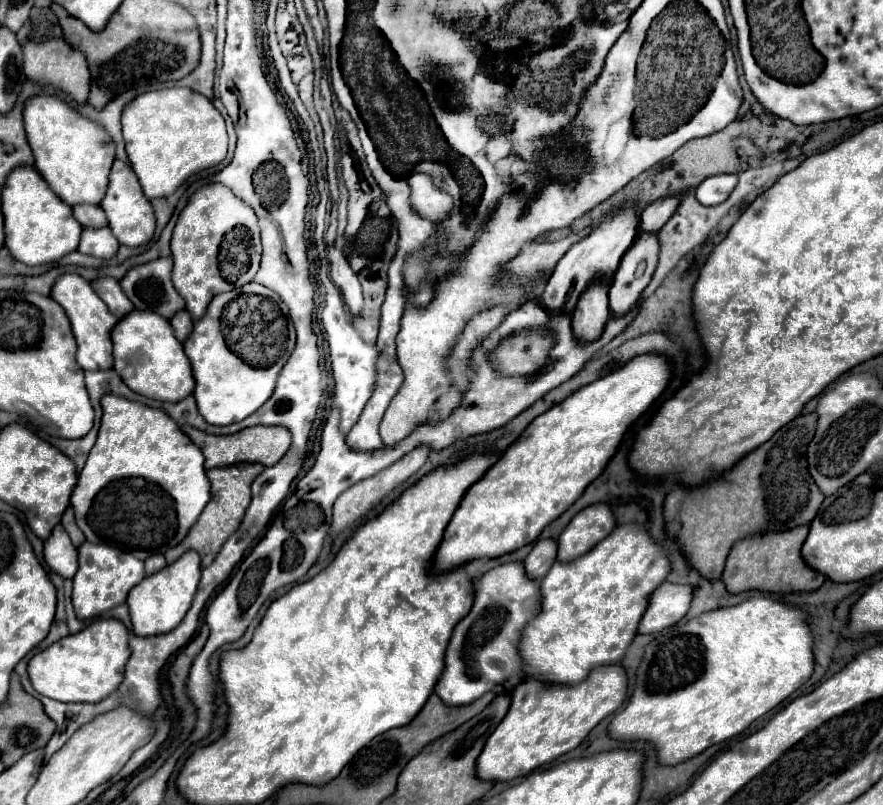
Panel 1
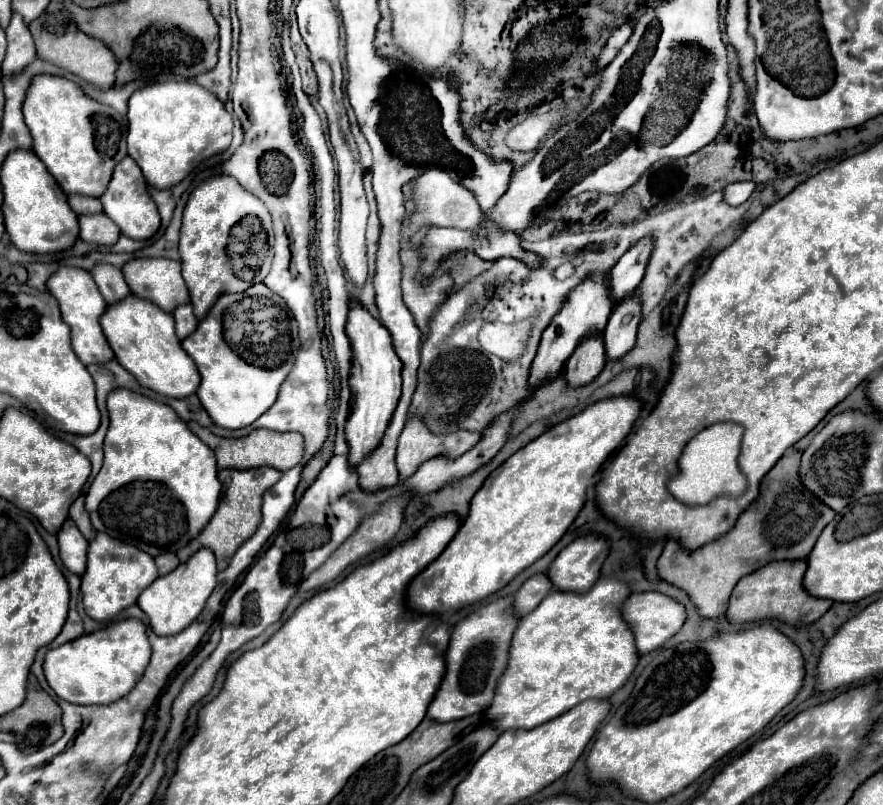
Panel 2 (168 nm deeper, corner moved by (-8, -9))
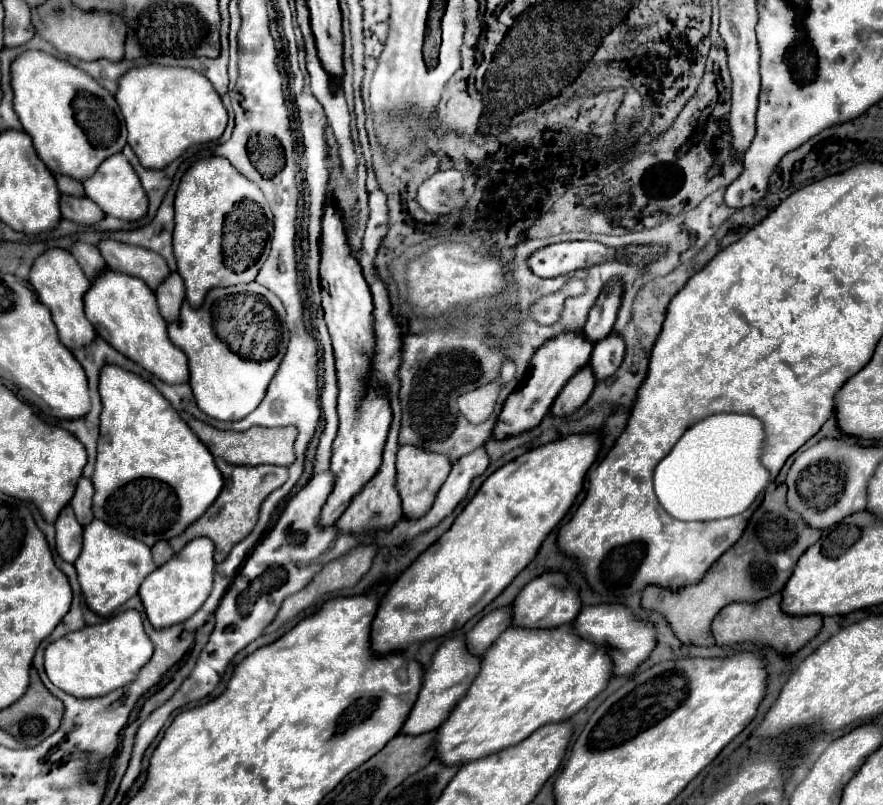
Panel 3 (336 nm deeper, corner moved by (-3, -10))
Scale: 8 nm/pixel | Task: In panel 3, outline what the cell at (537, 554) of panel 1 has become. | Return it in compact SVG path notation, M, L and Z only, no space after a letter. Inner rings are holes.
M503 606L503 608L493 610L491 614L487 614L487 616L485 616L483 620L479 620L479 624L467 634L471 652L483 654L483 652L499 638L499 634L505 632L511 624L513 624L513 608L511 608L511 606Z

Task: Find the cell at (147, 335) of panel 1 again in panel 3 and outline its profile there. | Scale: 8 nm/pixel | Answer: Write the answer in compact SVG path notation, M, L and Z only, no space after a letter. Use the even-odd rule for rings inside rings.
M107 270L91 282L89 292L85 294L85 314L97 336L161 382L173 386L189 380L187 356L171 344L167 336L167 322L159 312L157 298L145 282L115 270Z

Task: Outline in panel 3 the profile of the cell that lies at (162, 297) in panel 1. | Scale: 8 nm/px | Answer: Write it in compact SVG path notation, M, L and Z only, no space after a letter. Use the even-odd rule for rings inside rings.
M103 240L99 244L99 250L111 270L141 278L153 292L171 274L169 266L161 256L157 256L157 252L113 240Z

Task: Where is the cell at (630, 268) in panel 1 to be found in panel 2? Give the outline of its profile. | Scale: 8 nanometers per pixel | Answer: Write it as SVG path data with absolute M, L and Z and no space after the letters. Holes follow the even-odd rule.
M636 295L626 299L626 303L618 303L612 309L608 325L602 333L606 357L616 361L624 357L636 343L636 327L640 323L640 305L636 303Z

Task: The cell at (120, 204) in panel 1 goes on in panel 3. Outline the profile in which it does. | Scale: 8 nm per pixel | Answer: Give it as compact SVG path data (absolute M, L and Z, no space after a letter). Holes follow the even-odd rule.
M121 152L107 158L97 168L97 172L83 182L83 186L85 186L87 198L91 198L109 216L115 216L115 218L125 220L125 222L137 222L147 214L149 202L147 202L145 190L141 188L141 182L137 180L137 174L133 172L133 166L129 164L129 160L125 160L125 156Z

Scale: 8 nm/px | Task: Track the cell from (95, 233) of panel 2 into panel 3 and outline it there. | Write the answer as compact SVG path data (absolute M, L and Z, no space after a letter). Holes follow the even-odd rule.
M61 196L61 214L65 220L77 222L77 224L97 224L105 218L101 208L89 200L89 198L73 198L73 196Z

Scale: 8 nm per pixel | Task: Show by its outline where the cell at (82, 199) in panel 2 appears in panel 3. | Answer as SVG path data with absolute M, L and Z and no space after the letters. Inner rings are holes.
M57 176L57 186L59 186L61 194L67 194L67 196L85 196L83 184L73 180L73 178L69 178L69 176Z

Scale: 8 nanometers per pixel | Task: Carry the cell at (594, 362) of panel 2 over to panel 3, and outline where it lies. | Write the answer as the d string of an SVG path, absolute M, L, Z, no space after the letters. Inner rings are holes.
M589 366L577 370L577 374L563 386L563 390L559 392L559 396L555 398L553 406L551 406L551 414L553 416L567 416L571 412L575 412L593 392L595 388L595 376L593 370Z

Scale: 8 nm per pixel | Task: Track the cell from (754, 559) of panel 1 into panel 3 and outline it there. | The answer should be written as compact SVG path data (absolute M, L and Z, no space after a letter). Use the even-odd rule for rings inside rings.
M781 592L759 600L757 604L729 604L725 606L713 620L713 636L717 644L735 644L735 642L761 642L773 646L781 654L793 654L799 648L803 648L821 628L823 618L819 614L807 614L807 616L791 616L781 610Z

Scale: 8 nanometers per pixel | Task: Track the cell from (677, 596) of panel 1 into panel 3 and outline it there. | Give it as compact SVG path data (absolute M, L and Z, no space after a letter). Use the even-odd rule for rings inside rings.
M597 604L597 606L585 606L579 616L575 618L575 632L591 642L597 642L607 648L609 656L615 662L615 676L631 674L635 672L653 652L657 644L657 630L653 622L645 622L635 618L635 614L623 606L623 604Z

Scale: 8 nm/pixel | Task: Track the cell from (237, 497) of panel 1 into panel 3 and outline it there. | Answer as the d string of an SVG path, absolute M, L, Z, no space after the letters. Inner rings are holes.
M215 460L217 468L223 476L223 490L217 496L217 500L207 508L207 512L193 524L193 528L187 528L181 536L173 538L169 544L175 552L179 552L185 544L189 544L189 540L195 538L209 538L215 544L215 562L221 562L229 556L231 548L241 542L257 524L257 516L259 516L259 506L261 502L279 486L285 484L287 480L287 468L283 466L233 466L227 464L225 460Z

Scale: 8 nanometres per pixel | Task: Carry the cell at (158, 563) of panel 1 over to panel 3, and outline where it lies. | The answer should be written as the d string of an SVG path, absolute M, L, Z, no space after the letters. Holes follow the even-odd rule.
M165 540L157 542L157 544L151 548L151 552L153 552L153 562L155 562L155 566L161 566L161 564L165 564L167 560L173 558L173 550L171 550L171 546L169 546Z

